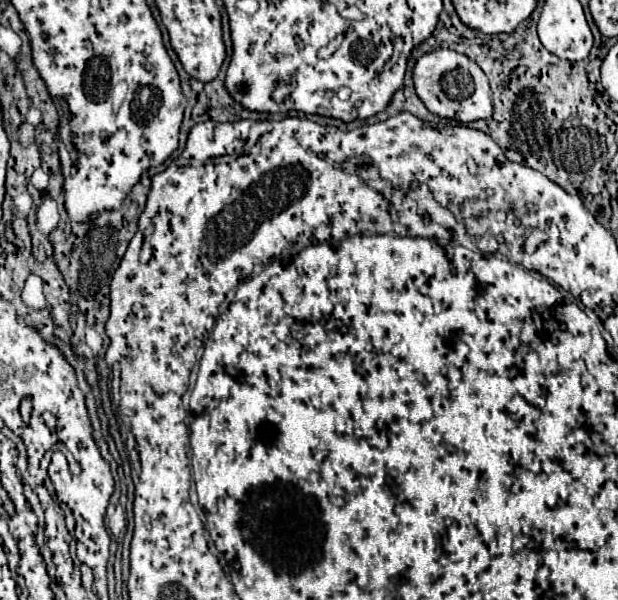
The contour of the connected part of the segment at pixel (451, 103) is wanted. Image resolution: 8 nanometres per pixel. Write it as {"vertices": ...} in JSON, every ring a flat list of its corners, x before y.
{"vertices":[[436,48,432,52,426,52,416,60,412,80,418,98,432,114,440,118,450,118,466,124,492,116,492,92,488,86,488,78,478,68,478,64,464,54,448,48]]}

